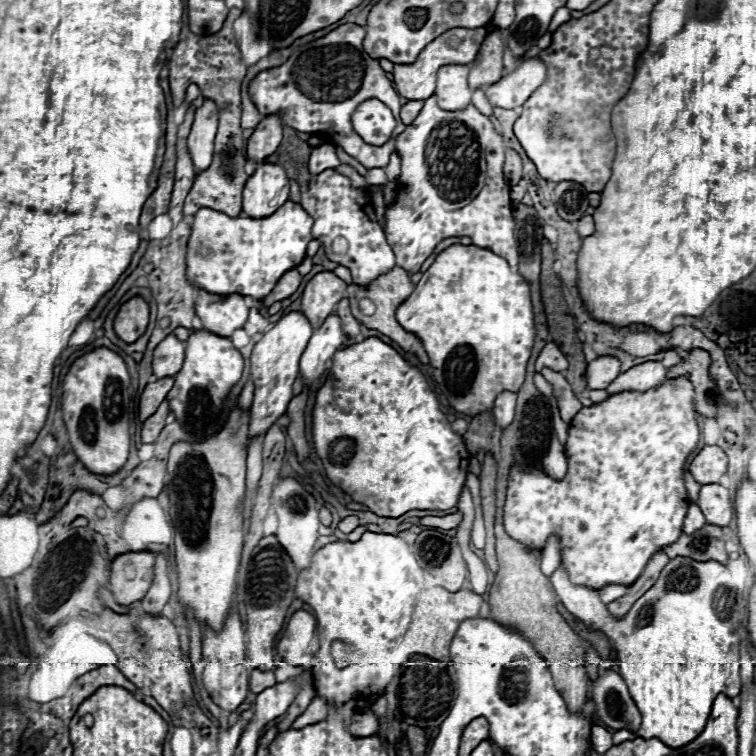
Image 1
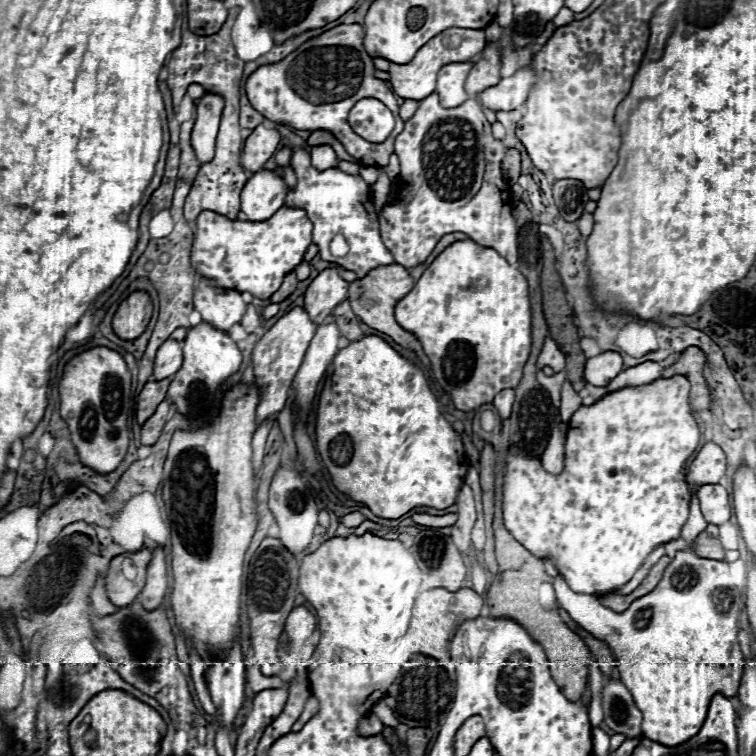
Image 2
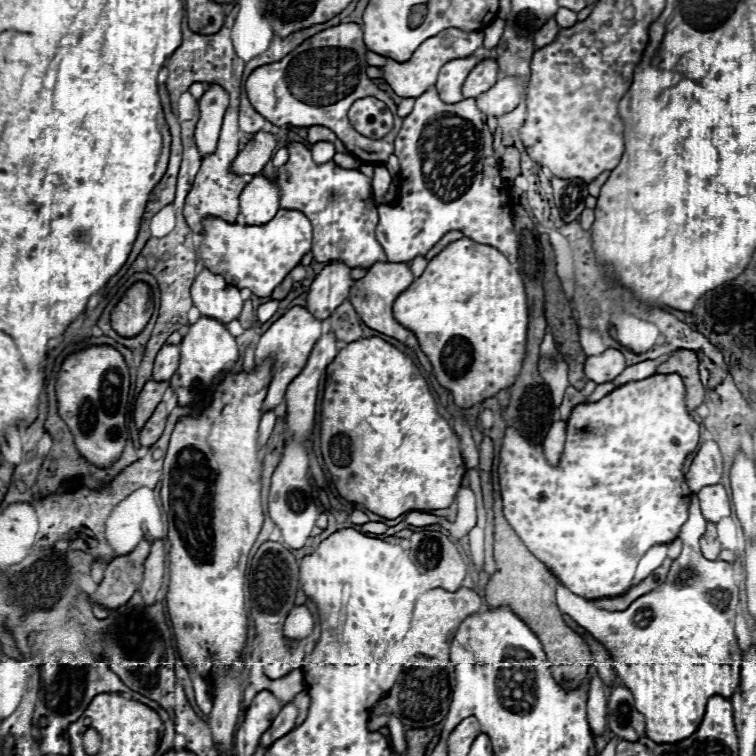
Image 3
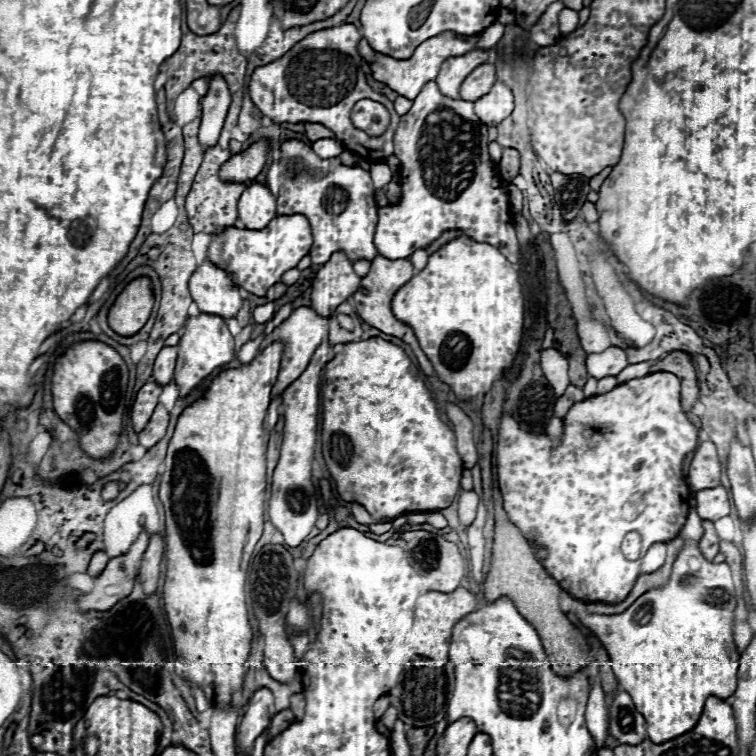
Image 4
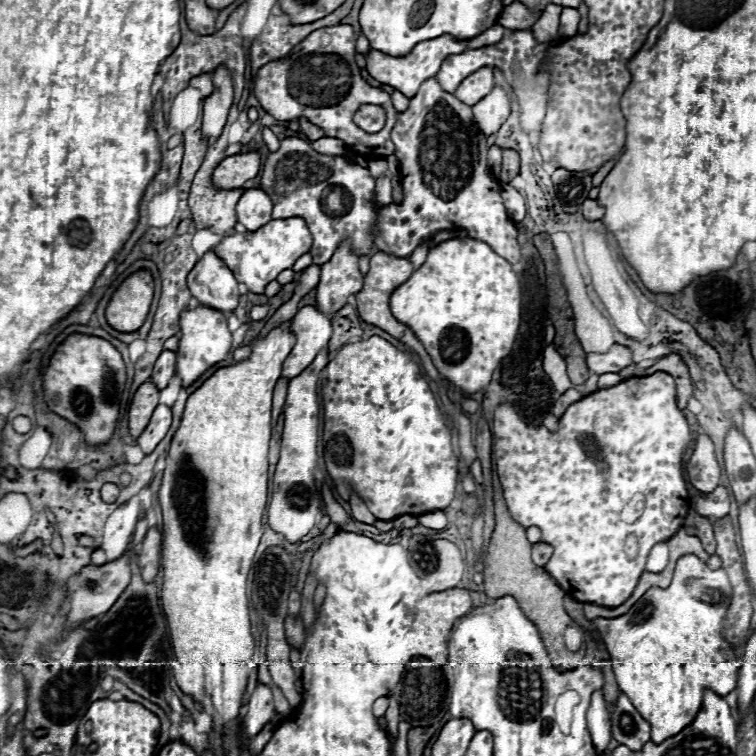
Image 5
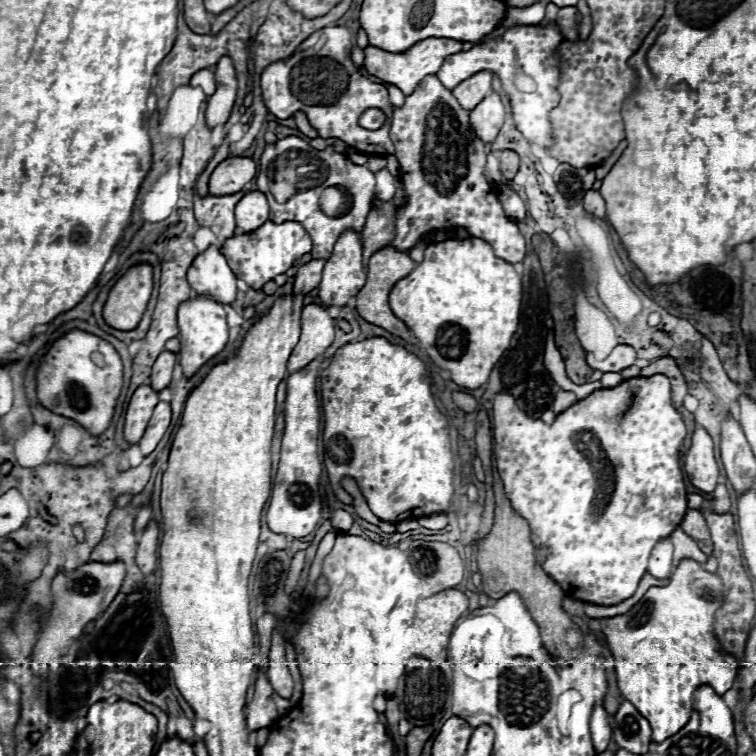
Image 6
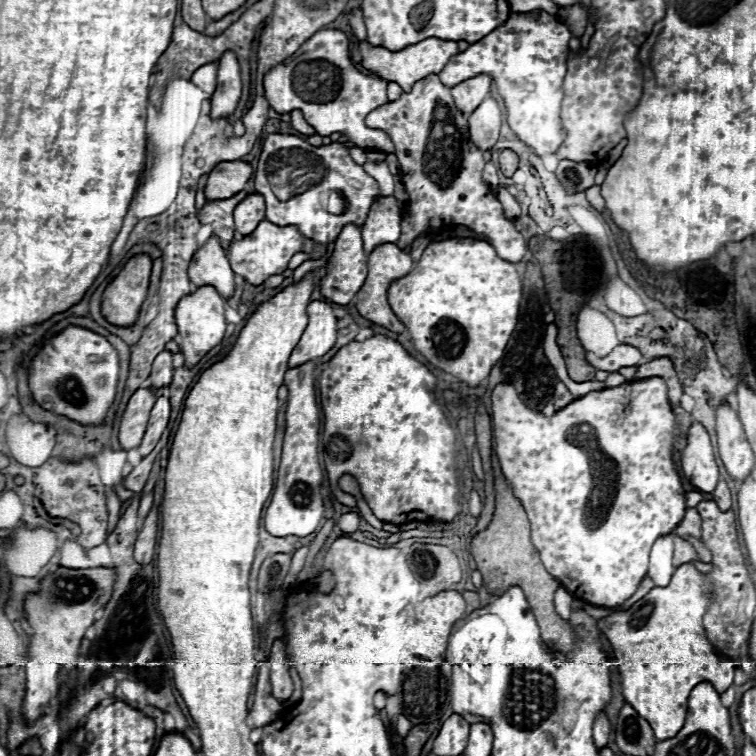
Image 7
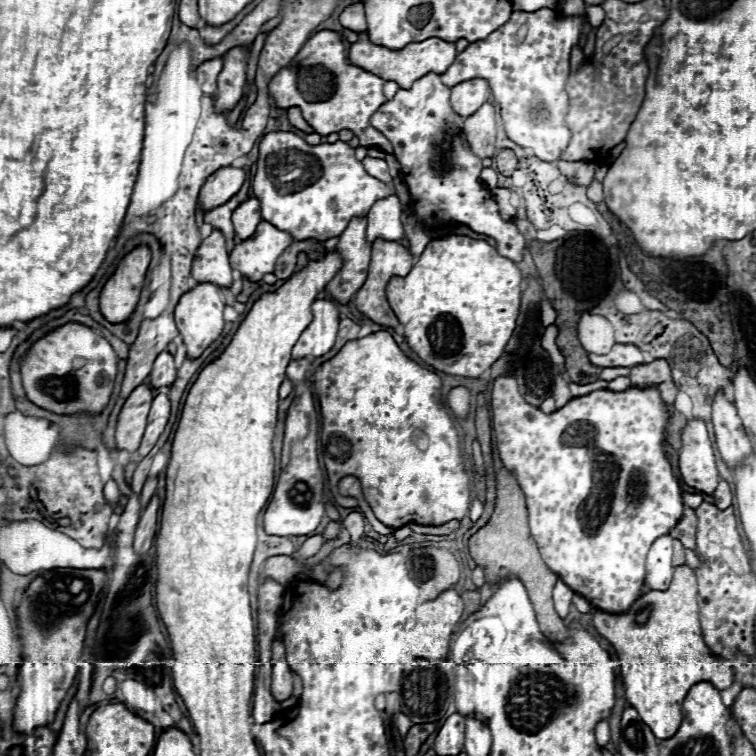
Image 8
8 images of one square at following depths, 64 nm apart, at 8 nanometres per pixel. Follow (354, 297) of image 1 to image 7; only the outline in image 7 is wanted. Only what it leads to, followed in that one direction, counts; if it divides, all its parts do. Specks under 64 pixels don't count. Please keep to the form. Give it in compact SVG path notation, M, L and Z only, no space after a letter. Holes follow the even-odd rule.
M382 244L382 246L378 246L378 248L370 254L370 258L368 258L368 278L366 278L364 286L360 288L360 292L356 294L356 308L358 308L358 312L360 312L366 320L384 326L384 328L388 328L390 332L396 332L396 334L404 332L404 324L394 316L394 312L392 312L390 306L388 306L386 292L388 292L388 288L390 288L390 284L392 284L394 280L406 276L412 268L414 268L414 262L412 262L410 254L406 254L406 252L404 252L402 248L398 248L396 244Z

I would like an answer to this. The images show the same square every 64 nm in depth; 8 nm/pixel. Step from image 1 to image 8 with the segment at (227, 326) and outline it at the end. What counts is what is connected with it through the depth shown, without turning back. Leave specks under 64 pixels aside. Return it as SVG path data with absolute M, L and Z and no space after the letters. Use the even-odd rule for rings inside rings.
M214 230L202 240L192 262L192 276L198 284L210 282L220 288L232 286L232 268L228 262L228 252L224 246L224 236Z

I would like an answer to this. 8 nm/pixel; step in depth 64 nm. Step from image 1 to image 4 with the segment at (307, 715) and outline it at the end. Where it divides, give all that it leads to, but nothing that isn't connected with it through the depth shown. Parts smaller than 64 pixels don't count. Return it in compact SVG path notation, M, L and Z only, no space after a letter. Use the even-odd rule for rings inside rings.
M303 693L293 694L293 696L290 698L290 708L296 712L294 713L296 721L300 721L303 718L305 705L306 702Z

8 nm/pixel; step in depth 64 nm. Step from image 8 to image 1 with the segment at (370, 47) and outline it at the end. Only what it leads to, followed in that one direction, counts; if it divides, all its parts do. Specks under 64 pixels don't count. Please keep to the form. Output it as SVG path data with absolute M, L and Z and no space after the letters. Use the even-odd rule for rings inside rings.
M452 28L444 34L440 34L436 40L432 40L418 56L414 64L396 64L394 66L394 88L398 90L400 96L406 96L408 100L426 100L434 94L436 86L436 72L440 66L456 64L456 66L466 66L470 64L478 50L482 40L486 38L488 30L486 28L476 28L476 30L464 30L464 28Z

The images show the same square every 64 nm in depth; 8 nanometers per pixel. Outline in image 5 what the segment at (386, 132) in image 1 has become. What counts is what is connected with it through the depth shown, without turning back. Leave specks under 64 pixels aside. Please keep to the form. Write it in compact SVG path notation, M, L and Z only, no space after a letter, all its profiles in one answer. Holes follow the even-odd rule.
M362 104L362 106L358 108L356 116L354 116L354 122L356 122L362 130L374 134L374 132L378 132L378 130L384 128L386 112L384 112L384 108L380 108L380 106L376 106L376 104Z

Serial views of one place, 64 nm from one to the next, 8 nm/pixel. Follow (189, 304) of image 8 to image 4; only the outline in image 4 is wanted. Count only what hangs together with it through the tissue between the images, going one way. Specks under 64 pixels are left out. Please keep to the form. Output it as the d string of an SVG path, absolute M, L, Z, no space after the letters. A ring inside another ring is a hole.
M202 312L198 316L188 318L188 322L184 326L184 334L178 344L178 364L176 364L176 374L174 374L174 382L180 388L180 396L182 398L190 396L190 392L204 378L208 378L222 364L228 364L230 360L234 360L234 356L236 356L234 338L228 332L228 326L220 316L212 316L212 314Z

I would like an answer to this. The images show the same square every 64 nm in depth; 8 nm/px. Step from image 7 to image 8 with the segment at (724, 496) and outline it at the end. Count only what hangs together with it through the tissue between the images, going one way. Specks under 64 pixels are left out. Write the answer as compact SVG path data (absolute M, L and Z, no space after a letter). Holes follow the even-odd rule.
M720 480L718 488L714 490L712 496L714 496L714 504L716 504L718 508L722 508L722 510L732 504L732 492L730 492L730 486L728 486L726 480Z

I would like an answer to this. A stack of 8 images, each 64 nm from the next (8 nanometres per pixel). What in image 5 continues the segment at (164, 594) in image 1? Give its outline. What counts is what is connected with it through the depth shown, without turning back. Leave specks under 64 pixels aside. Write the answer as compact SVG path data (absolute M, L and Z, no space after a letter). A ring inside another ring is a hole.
M150 528L138 554L138 566L142 570L144 582L148 584L156 578L160 568L160 546L162 546L162 534L156 528Z

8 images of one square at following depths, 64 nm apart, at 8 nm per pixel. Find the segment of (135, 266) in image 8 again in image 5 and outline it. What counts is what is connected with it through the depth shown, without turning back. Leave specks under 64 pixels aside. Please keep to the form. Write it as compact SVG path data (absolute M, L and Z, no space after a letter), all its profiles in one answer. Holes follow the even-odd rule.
M140 270L126 278L106 308L108 324L118 332L136 332L148 316L152 294L154 284L150 272Z

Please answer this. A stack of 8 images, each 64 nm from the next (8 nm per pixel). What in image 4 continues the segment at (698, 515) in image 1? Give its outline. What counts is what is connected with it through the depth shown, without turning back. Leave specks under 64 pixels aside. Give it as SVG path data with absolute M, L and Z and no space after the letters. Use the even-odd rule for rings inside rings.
M692 508L680 532L680 536L684 538L684 548L672 566L672 576L668 584L648 590L622 614L588 612L586 602L576 600L566 590L562 590L560 594L560 608L564 612L574 612L578 620L586 628L590 628L596 634L596 638L604 644L610 656L612 670L620 682L620 688L632 696L636 710L646 718L648 738L656 744L662 744L666 740L682 736L684 732L690 732L700 720L700 714L704 710L704 700L708 696L728 698L736 690L740 652L732 638L732 618L734 618L732 572L726 562L714 564L702 556L698 547L702 532L704 532L702 518L698 516L696 508Z

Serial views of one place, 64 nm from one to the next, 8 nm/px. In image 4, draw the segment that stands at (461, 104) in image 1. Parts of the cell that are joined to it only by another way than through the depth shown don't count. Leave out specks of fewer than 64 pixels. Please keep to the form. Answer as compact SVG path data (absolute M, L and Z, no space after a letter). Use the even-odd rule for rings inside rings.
M472 50L464 56L454 56L454 58L448 58L442 68L440 68L440 74L436 78L436 84L440 88L440 92L448 98L454 98L458 100L460 94L460 84L464 82L464 78L480 64L488 62L488 50Z

